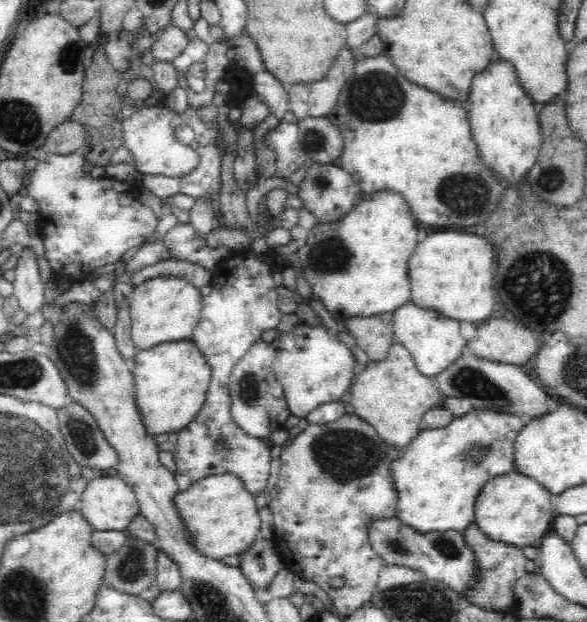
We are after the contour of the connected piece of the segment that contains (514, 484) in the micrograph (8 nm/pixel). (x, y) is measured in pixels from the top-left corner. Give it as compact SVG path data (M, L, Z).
M517 471L493 478L485 483L473 505L474 524L491 542L503 542L511 546L524 548L537 545L540 538L553 528L552 523L559 515L552 507L550 496L531 478Z

